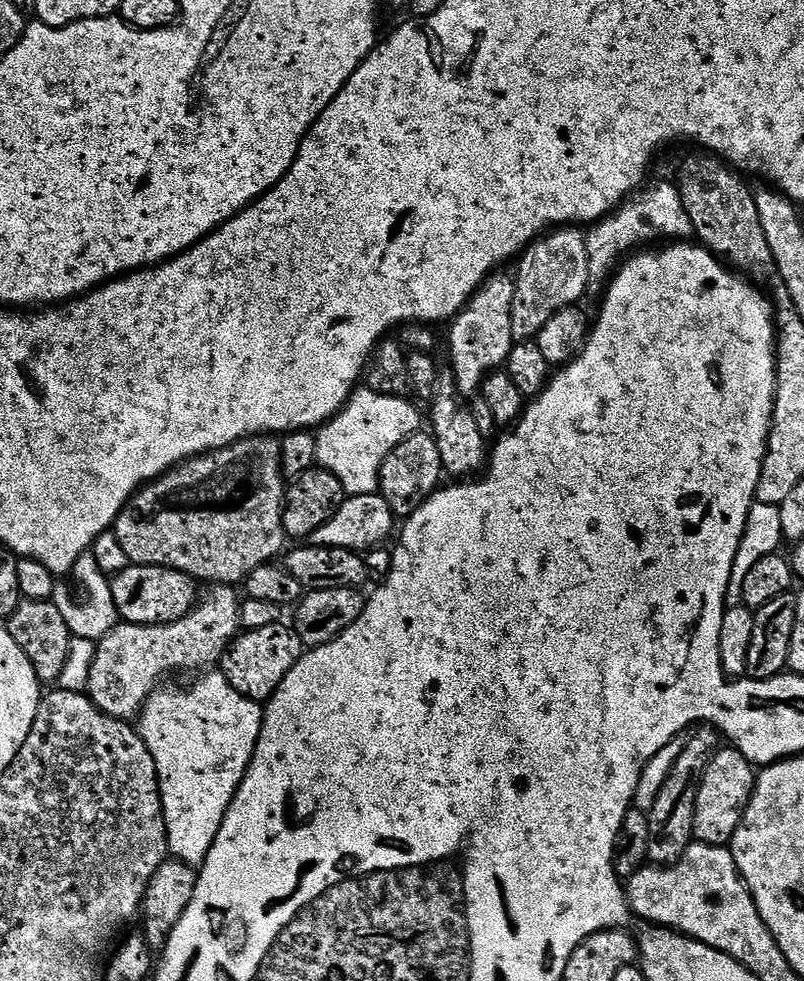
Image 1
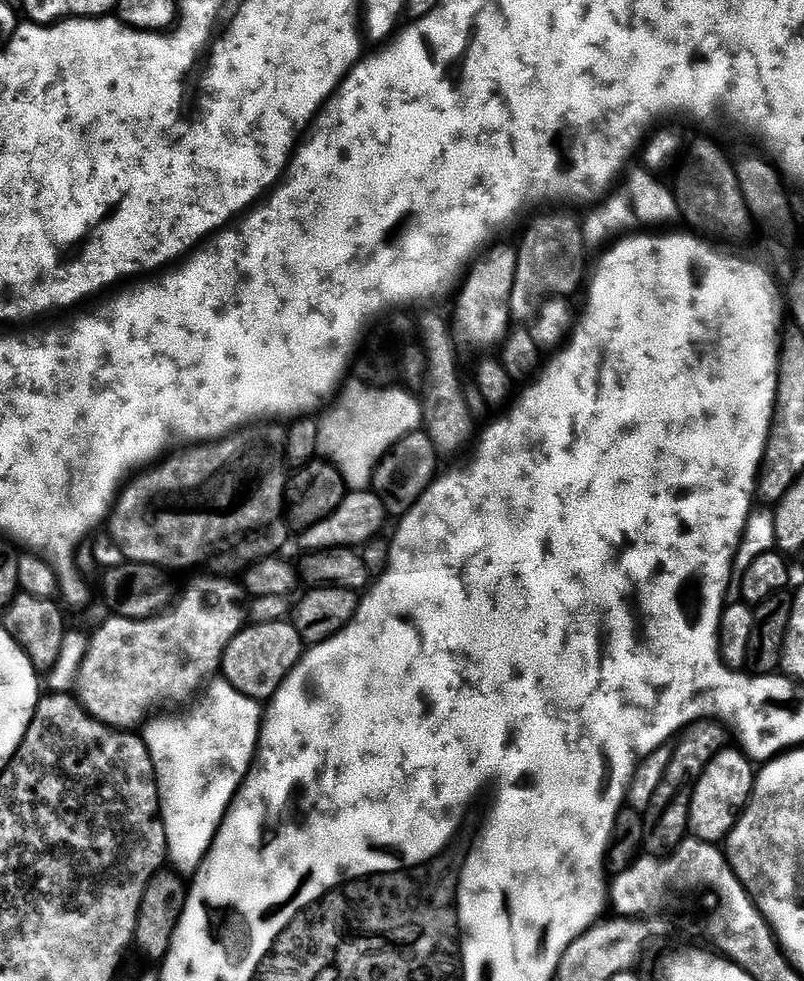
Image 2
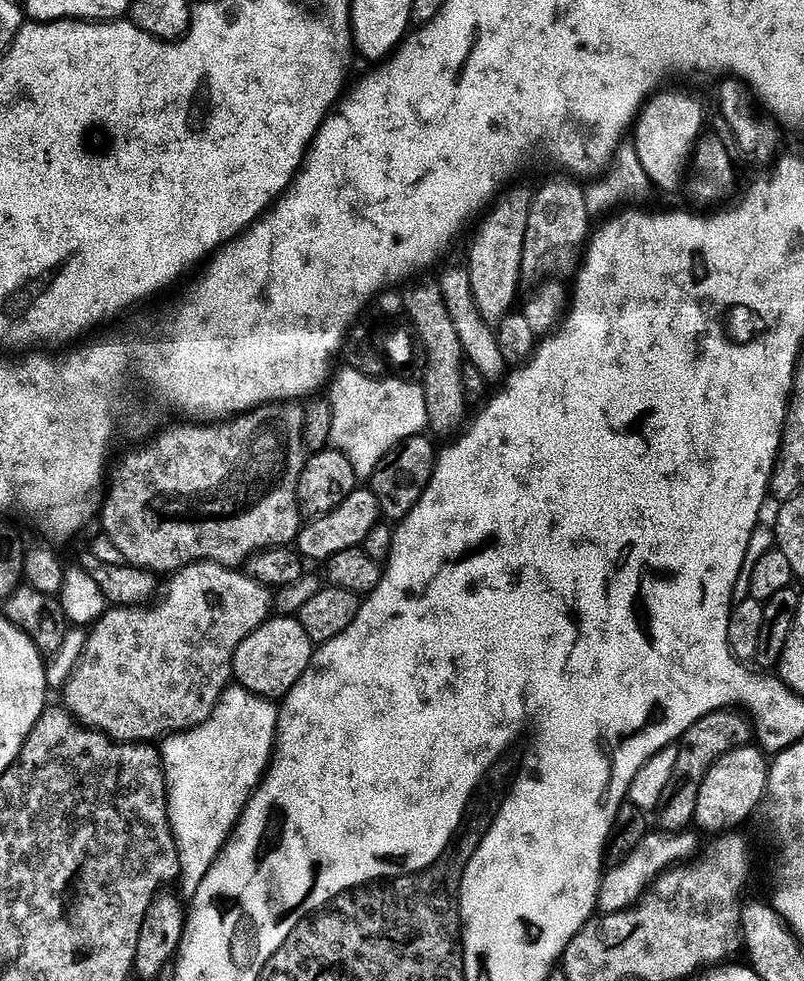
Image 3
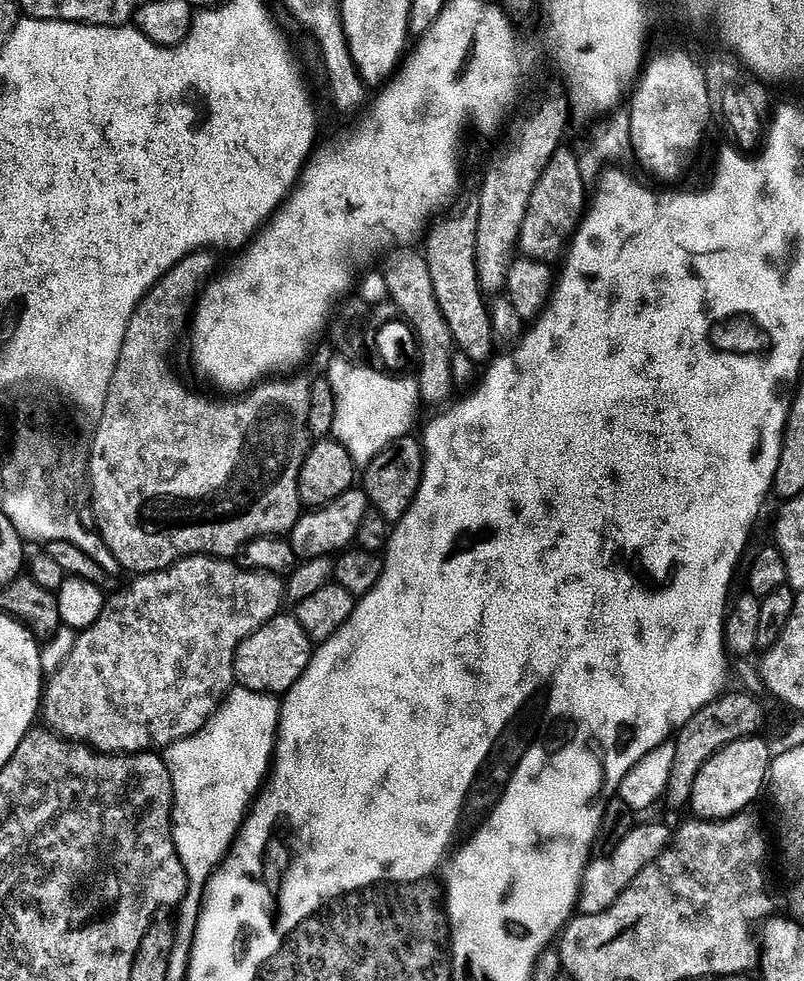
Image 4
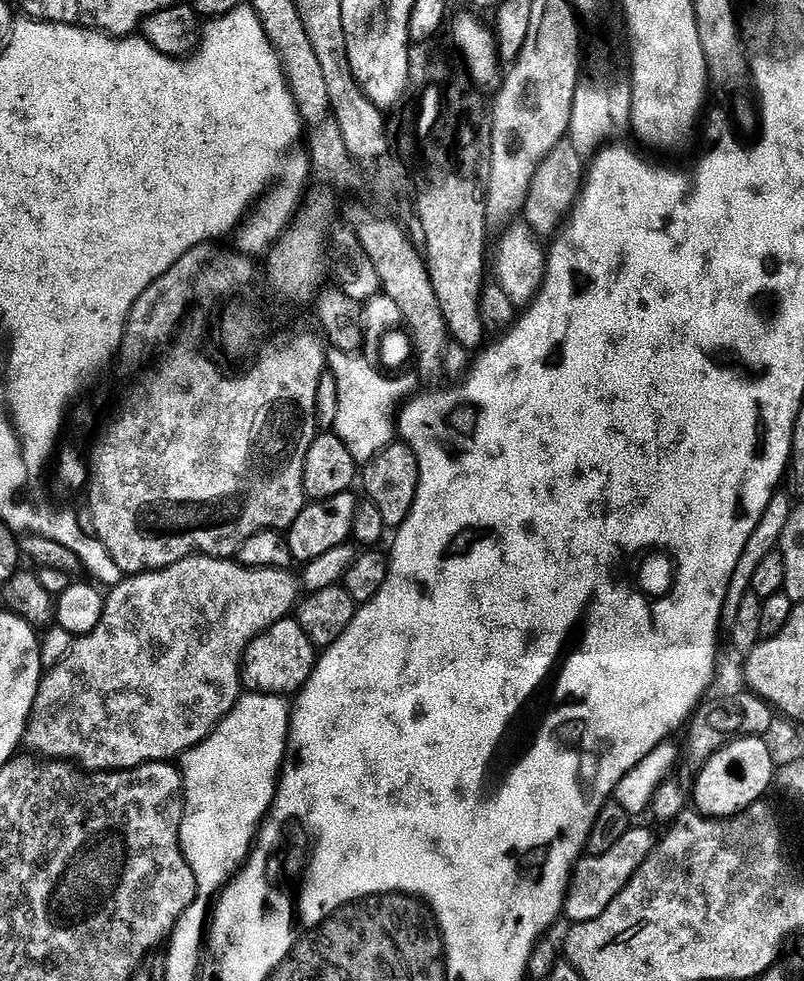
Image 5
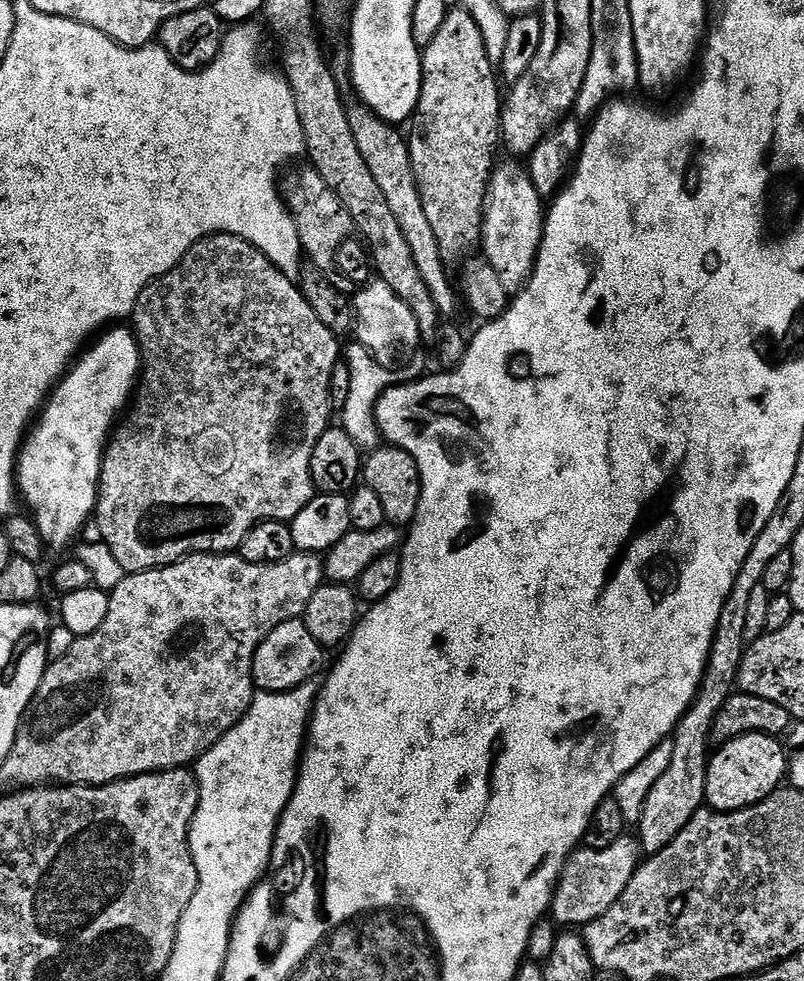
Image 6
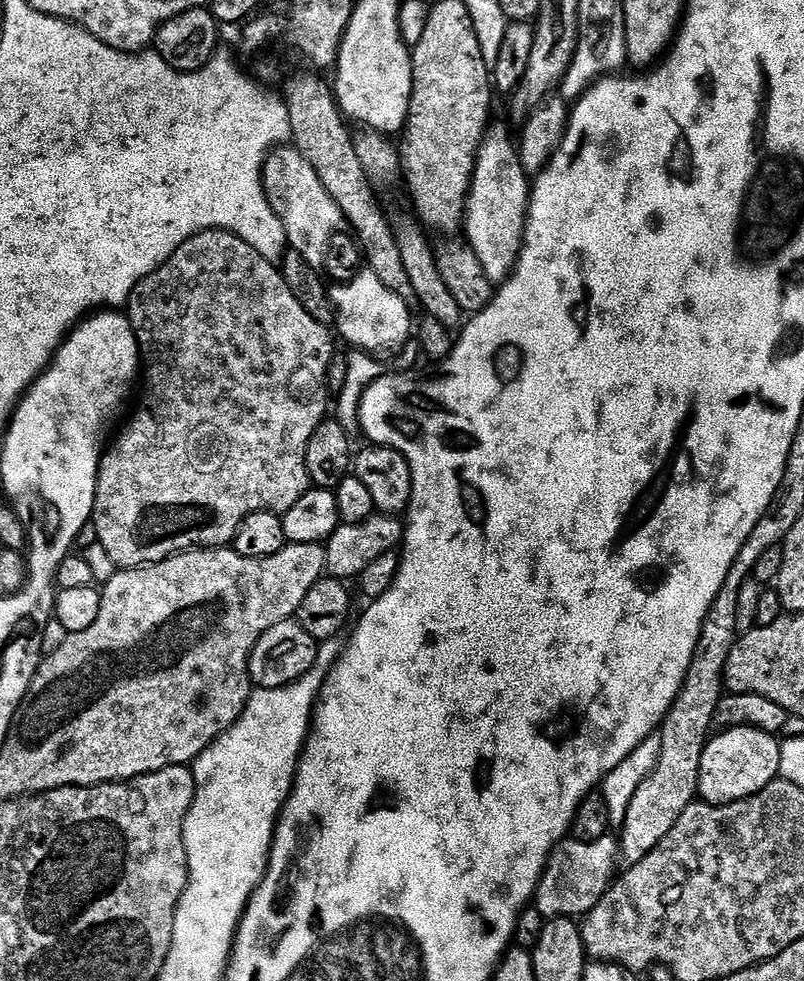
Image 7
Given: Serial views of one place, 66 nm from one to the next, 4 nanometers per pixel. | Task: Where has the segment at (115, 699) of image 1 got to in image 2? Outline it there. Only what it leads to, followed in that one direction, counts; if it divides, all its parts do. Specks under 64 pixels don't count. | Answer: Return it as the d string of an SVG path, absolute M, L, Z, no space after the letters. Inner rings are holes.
M224 574L200 576L167 610L147 619L109 615L109 620L88 641L88 653L74 685L74 695L81 707L107 728L136 730L147 725L155 712L188 704L200 691L207 689L221 675L226 648L248 620L244 605L245 589Z

